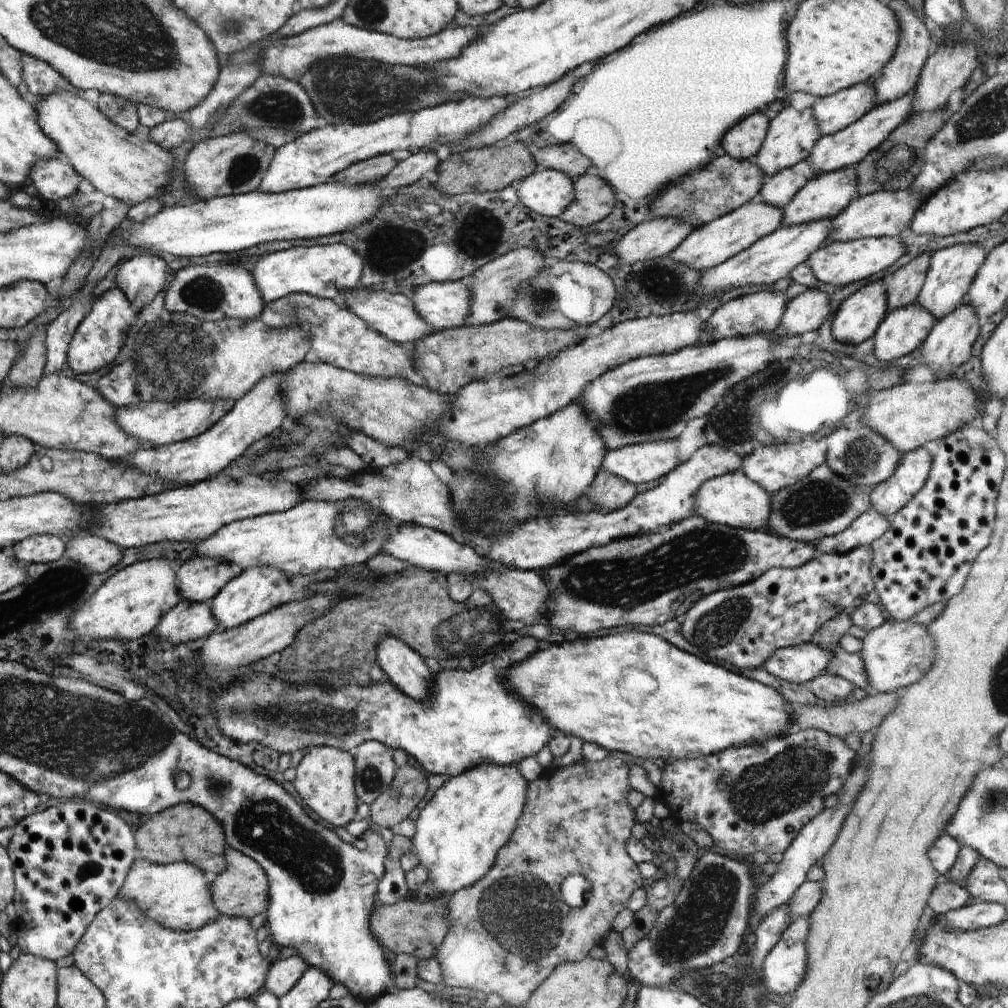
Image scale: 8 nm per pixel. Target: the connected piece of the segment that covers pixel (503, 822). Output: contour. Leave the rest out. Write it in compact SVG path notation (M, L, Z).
M482 764L468 770L440 786L435 791L432 800L423 803L416 820L416 834L411 839L418 859L418 866L428 870L428 881L444 896L452 896L462 888L472 887L483 878L494 866L498 852L514 832L518 816L526 805L526 784L516 765L494 766Z

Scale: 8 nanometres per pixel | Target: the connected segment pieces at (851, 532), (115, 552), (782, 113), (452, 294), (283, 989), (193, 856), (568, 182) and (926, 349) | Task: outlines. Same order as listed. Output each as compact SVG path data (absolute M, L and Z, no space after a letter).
M871 507L866 512L862 512L846 530L810 544L821 554L846 553L860 546L872 545L872 542L880 538L888 528L890 528L890 519L879 515Z
M82 534L65 539L68 558L90 566L96 572L108 572L122 558L122 549L112 542L106 542L94 534Z
M786 105L779 108L778 114L769 122L768 133L762 147L753 158L748 158L748 162L754 163L766 178L770 178L806 160L820 138L820 130L818 124L814 122L811 109L802 112Z
M462 281L430 282L409 291L414 310L430 328L440 331L466 325L470 314L470 288Z
M298 955L290 956L286 960L281 959L270 966L263 990L276 997L282 997L296 986L308 968L304 959Z
M182 803L148 817L148 821L139 827L137 842L142 858L152 863L171 864L184 860L200 867L211 877L221 874L229 866L225 858L228 840L223 827L218 818L199 805Z
M537 169L518 182L516 194L523 206L546 217L558 217L574 201L574 180L554 169Z
M963 303L958 306L957 310L954 310L954 313L936 321L930 334L926 336L924 343L919 346L924 364L934 366L934 370L942 370L940 379L952 377L954 372L958 370L958 366L962 366L964 362L970 360L973 346L978 339L980 331L981 319L977 317L970 305Z

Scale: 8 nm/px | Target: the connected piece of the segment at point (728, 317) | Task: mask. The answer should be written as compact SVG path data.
M780 291L754 292L754 294L744 294L738 298L726 301L722 307L715 308L714 314L704 322L702 334L698 336L699 344L710 344L726 338L746 338L752 334L766 334L779 330L780 320L784 315L787 303L786 294Z

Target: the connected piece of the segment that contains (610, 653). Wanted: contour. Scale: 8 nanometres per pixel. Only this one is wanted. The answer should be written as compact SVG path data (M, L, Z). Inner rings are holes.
M622 632L622 634L608 634L608 636L596 636L596 638L588 638L588 640L574 640L574 642L564 642L564 644L554 644L546 650L538 650L536 654L532 654L530 658L526 658L526 662L518 662L518 666L510 668L510 674L508 676L508 684L510 688L516 690L516 694L534 704L534 708L546 716L548 724L554 726L556 731L563 731L569 735L569 737L579 737L580 740L585 742L593 742L602 746L607 751L618 751L632 756L643 759L658 759L666 760L672 758L672 760L688 759L696 760L696 758L702 758L706 756L712 756L712 754L721 753L726 748L740 748L750 746L750 744L760 744L760 742L766 742L773 738L782 738L788 734L792 722L794 722L794 708L790 707L788 700L782 696L778 688L774 686L767 686L762 682L746 678L740 672L732 670L707 660L705 657L699 655L696 652L684 652L680 648L674 648L670 646L666 640L654 636L654 634L642 634L642 632Z

